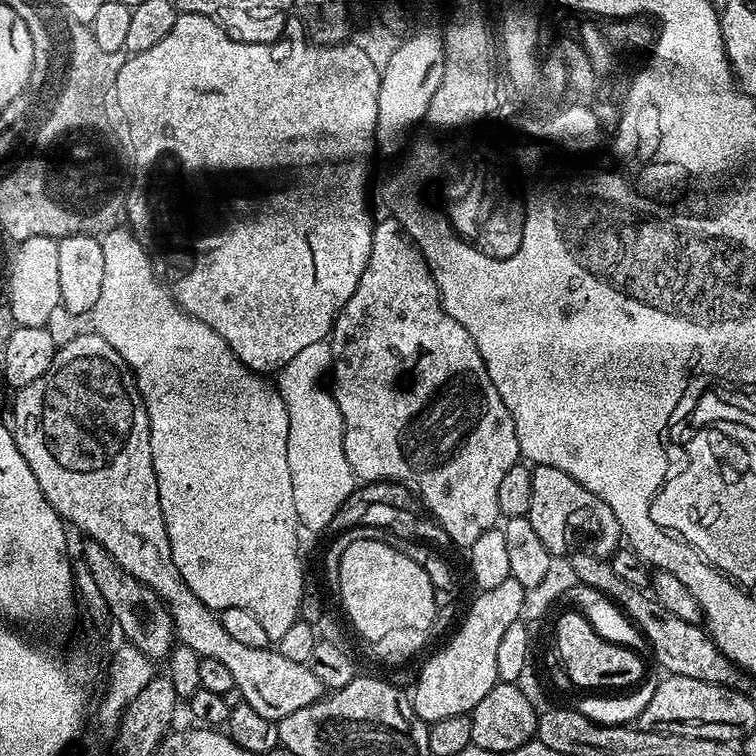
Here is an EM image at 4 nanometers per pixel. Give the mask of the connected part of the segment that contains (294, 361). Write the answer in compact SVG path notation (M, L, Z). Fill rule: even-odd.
M319 340L290 358L274 380L282 402L286 402L286 463L290 466L290 486L294 486L296 518L305 533L331 529L338 506L358 487L354 470L346 462L344 419L330 387L331 371L331 343Z

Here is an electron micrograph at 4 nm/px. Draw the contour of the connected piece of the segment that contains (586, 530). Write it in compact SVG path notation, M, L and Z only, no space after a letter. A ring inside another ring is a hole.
M537 464L532 468L527 518L530 526L534 526L534 531L538 533L538 538L542 538L548 551L553 554L575 549L576 536L580 539L579 547L583 551L605 558L611 557L622 544L620 523L618 518L614 518L614 510L610 510L607 500L586 490L586 486L554 466Z

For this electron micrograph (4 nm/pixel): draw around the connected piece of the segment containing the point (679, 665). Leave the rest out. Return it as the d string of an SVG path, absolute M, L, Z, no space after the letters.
M616 575L616 578L612 578L612 593L608 597L640 629L647 640L650 653L652 652L653 658L665 668L663 671L667 675L698 678L702 682L721 684L727 688L745 687L745 673L728 660L726 654L722 654L722 650L718 650L707 631L700 624L687 624L682 622L682 618L670 614L670 610L663 608L652 596L651 591L630 586L630 582Z

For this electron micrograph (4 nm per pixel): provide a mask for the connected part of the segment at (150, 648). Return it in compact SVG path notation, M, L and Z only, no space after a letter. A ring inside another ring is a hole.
M97 540L87 541L85 558L87 565L90 566L91 577L94 578L95 585L106 598L111 623L116 623L120 627L120 632L124 635L123 639L148 655L151 660L163 661L174 647L174 629L168 608L162 602L162 598L158 598L158 594L154 594L150 586L138 582L134 574L122 570L122 566L114 562L110 550L106 550L106 546L102 546Z

